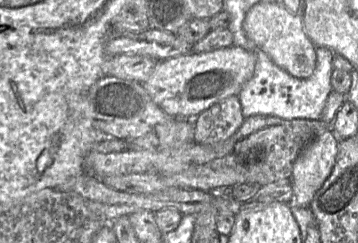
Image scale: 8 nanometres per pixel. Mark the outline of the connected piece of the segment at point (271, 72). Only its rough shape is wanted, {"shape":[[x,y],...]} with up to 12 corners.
{"shape":[[316,47],[302,79],[256,49],[238,95],[244,119],[320,120],[334,52]]}

